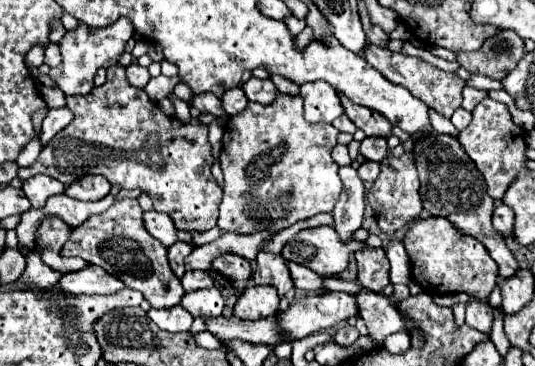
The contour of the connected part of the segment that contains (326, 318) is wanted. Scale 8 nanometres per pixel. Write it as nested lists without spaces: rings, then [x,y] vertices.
[[[323,292],[311,294],[285,312],[279,312],[281,328],[289,334],[289,340],[299,340],[313,332],[325,330],[329,326],[359,318],[357,300],[345,292]]]

